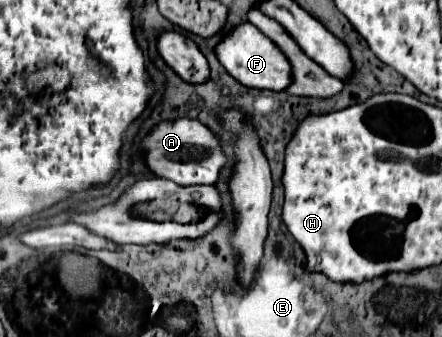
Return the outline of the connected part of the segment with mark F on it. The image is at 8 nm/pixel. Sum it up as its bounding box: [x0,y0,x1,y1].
[216,23,290,91]

